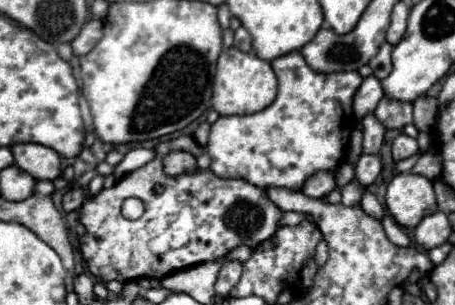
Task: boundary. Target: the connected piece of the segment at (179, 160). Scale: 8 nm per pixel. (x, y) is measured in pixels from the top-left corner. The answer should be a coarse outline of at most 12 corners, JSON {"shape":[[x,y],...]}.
{"shape":[[171,151],[163,157],[163,171],[195,173],[197,161],[187,151]]}

